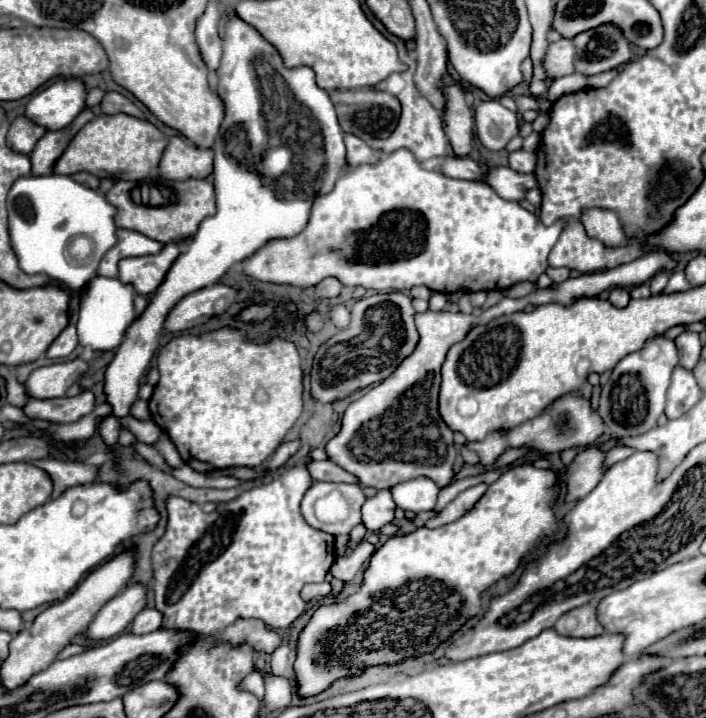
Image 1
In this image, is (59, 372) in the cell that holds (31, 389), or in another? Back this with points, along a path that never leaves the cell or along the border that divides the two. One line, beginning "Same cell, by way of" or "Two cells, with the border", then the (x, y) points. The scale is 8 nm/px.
Same cell, by way of (45, 379)

